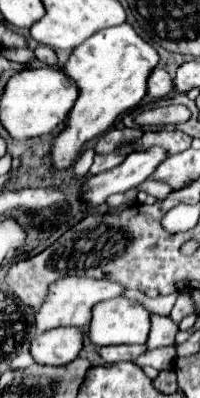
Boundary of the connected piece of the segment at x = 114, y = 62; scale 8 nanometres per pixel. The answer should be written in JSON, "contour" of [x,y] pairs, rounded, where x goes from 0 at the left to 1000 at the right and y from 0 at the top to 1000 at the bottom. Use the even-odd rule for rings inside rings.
{"contour":[[[650,58],[510,73],[360,128],[320,183],[390,209],[400,244],[370,264],[370,279],[350,279],[340,289],[320,329],[260,364],[260,415],[280,425],[350,420],[360,399],[400,384],[430,354],[490,344],[500,334],[530,334],[600,284],[630,284],[700,264],[730,239],[730,204],[790,153],[790,128],[750,108],[730,108]]]}

